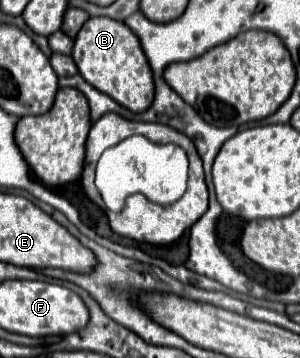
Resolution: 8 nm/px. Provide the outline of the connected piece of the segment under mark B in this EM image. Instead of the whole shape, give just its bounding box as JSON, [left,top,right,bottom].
[72,18,154,112]

